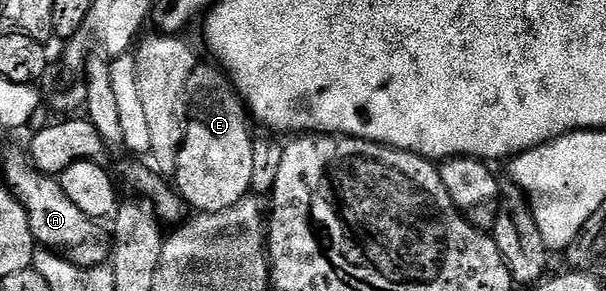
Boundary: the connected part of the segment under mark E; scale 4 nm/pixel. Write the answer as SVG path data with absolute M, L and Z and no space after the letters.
M209 64L195 65L190 76L188 131L184 135L184 143L178 152L178 169L172 178L182 200L191 210L198 213L219 213L225 209L231 209L236 203L247 200L252 193L250 188L252 183L252 147L255 138L250 137L251 122L248 120L248 110L226 70L217 64Z

